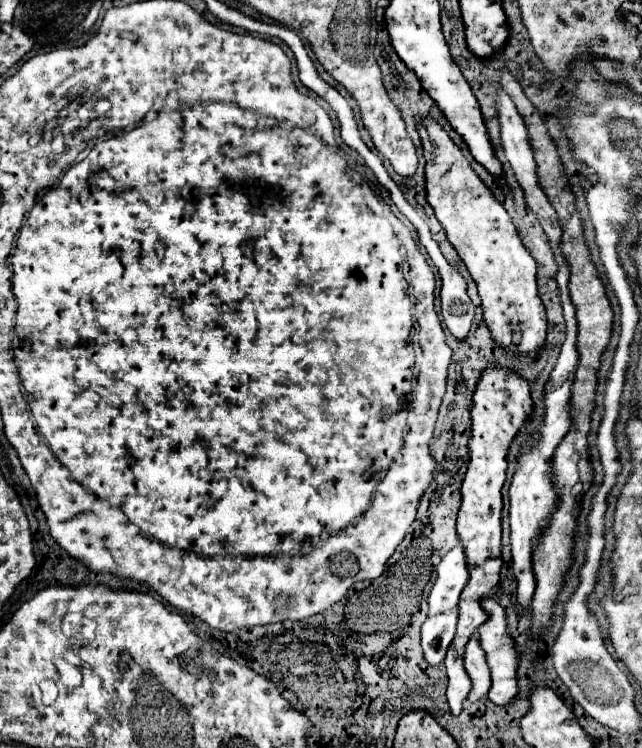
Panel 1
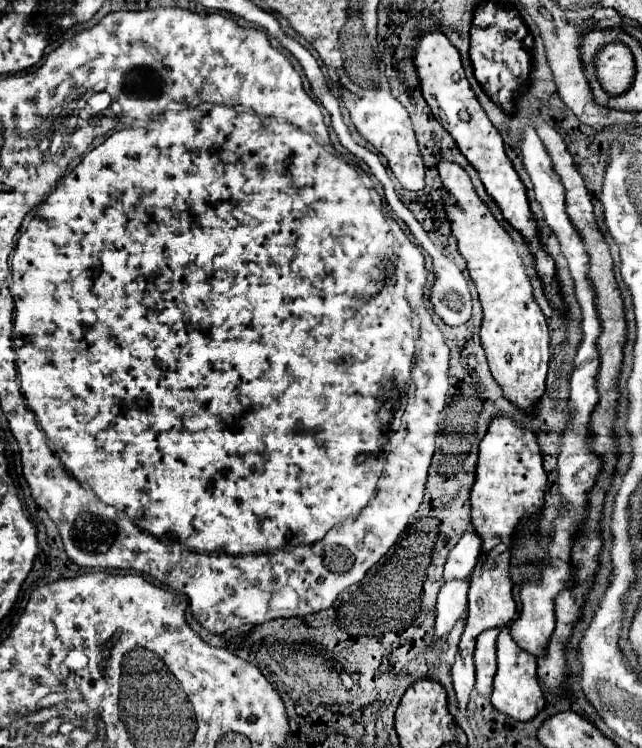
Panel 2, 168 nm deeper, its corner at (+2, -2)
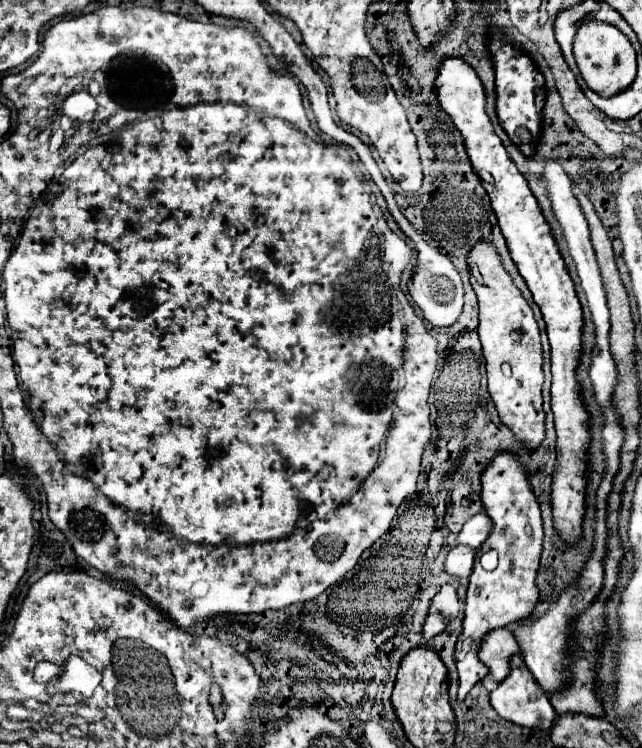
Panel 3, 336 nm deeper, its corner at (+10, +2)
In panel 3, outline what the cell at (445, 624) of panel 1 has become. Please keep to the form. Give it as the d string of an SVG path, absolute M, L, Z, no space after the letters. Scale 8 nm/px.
M454 546L446 556L446 574L454 580L464 580L472 574L476 550L470 550L468 546Z

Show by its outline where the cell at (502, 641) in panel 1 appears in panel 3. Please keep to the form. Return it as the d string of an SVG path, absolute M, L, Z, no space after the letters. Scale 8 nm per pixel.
M518 654L510 658L510 674L498 684L496 690L490 692L490 704L504 720L510 720L510 722L526 726L526 728L548 730L552 726L552 722L556 720L556 712L548 700L546 692L536 682L536 678L530 674L530 670L526 670L526 664L522 662L522 658Z

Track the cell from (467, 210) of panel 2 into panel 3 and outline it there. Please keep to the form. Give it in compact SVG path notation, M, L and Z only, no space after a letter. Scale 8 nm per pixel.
M484 238L478 240L468 254L470 284L478 296L480 324L478 336L486 360L488 392L496 410L510 426L514 436L526 442L528 448L536 448L544 438L544 410L542 410L542 346L540 332L534 320L532 308L522 298L514 280L502 266L496 246Z

